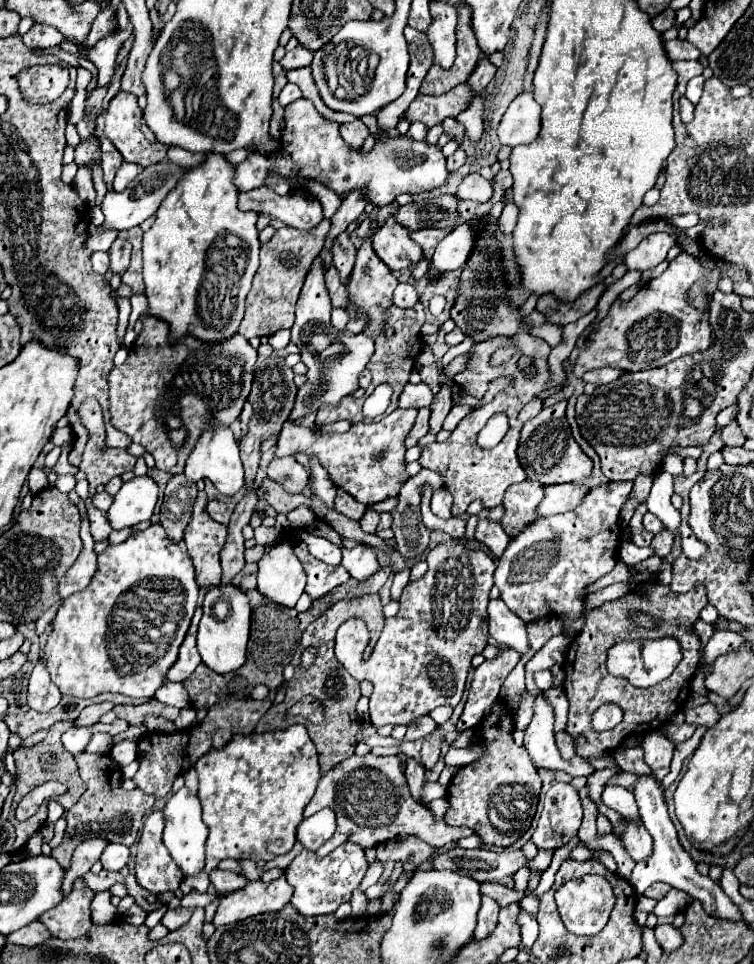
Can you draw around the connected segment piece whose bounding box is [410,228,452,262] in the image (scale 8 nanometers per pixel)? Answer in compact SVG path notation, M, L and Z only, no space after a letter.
M428 228L428 230L412 232L410 236L414 238L414 242L416 242L416 244L420 244L420 246L422 246L422 250L424 250L424 258L430 262L430 258L432 258L432 250L436 250L438 242L440 242L440 240L442 240L450 230L452 230L452 228L444 228L444 230Z

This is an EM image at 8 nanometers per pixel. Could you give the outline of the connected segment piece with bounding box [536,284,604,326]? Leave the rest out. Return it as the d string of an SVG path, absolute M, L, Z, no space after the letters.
M600 284L600 286L592 288L590 292L586 292L582 298L578 298L572 304L562 304L562 302L556 302L552 298L550 300L542 298L542 300L538 300L536 308L538 308L538 312L542 312L546 316L546 322L558 324L558 326L566 326L570 322L576 322L584 314L588 314L596 306L596 302L602 296L602 292L604 292L604 286Z

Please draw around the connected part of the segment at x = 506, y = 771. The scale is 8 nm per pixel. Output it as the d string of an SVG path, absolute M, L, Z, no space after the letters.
M496 706L480 725L479 732L482 735L479 742L486 742L488 752L478 762L454 774L448 786L450 810L444 822L448 826L472 828L486 846L510 846L530 828L530 818L536 812L542 786L540 776L528 758L528 750L516 746L512 740L514 724L506 706Z

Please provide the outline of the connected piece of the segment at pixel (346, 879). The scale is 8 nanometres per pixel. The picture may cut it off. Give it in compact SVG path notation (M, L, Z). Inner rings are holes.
M346 842L338 846L334 852L330 852L324 858L318 858L310 850L302 850L292 864L286 868L286 880L294 888L292 904L294 908L304 916L322 916L322 914L334 914L340 904L350 900L352 890L362 882L364 874L368 870L368 862L364 856L364 850L352 842Z

